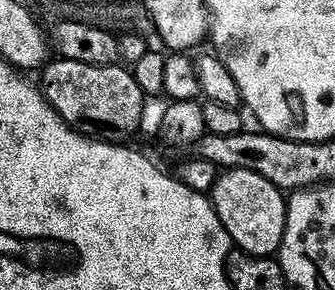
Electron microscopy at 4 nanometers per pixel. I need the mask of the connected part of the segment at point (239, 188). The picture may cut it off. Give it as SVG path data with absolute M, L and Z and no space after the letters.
M249 169L226 171L214 186L211 199L234 245L252 256L276 257L285 238L289 205L284 191Z

